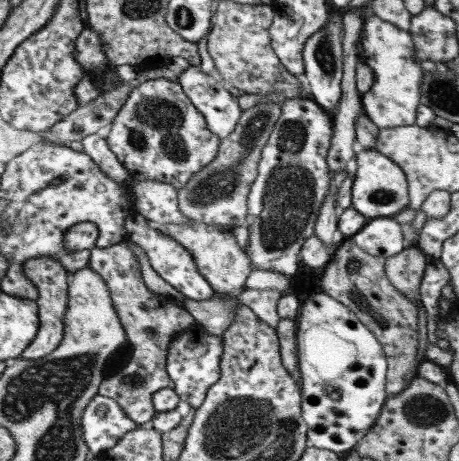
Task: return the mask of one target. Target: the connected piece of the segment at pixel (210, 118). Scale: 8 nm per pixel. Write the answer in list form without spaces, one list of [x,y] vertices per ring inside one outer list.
[[[190,65],[178,77],[182,91],[204,116],[207,129],[220,139],[230,135],[241,109],[224,88],[225,84],[215,74],[204,75],[199,67]]]

